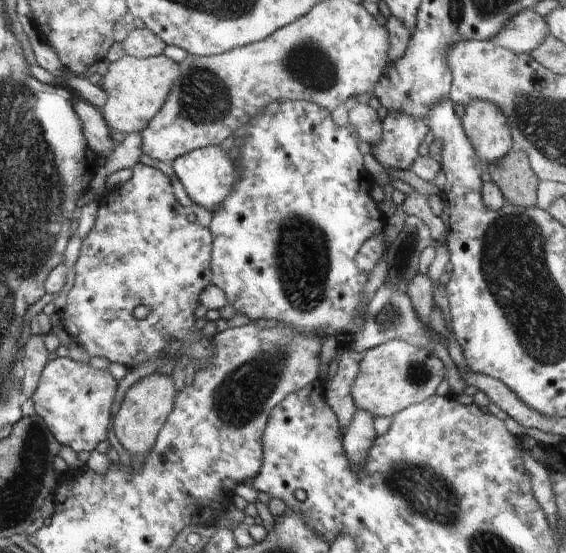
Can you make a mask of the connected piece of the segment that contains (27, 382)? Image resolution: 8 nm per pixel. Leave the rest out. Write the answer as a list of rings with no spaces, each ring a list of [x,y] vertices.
[[[31,335],[23,346],[21,389],[27,398],[36,390],[41,372],[49,363],[50,352],[44,344],[44,335]]]

